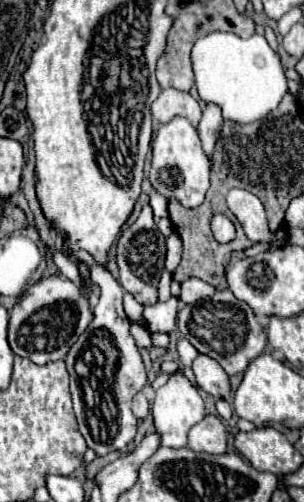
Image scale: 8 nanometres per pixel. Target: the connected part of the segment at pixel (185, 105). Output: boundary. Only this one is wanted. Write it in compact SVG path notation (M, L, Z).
M173 87L161 91L157 101L151 105L151 113L159 123L167 123L175 115L187 117L193 125L197 125L201 119L201 107L197 99L193 99L185 91L175 91Z

